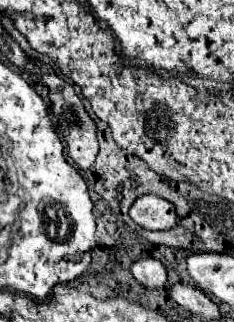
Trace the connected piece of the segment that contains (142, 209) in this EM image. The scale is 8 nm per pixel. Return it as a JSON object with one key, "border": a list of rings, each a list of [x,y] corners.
{"border":[[[153,194],[139,196],[133,202],[129,216],[145,230],[169,230],[177,222],[173,204]]]}

